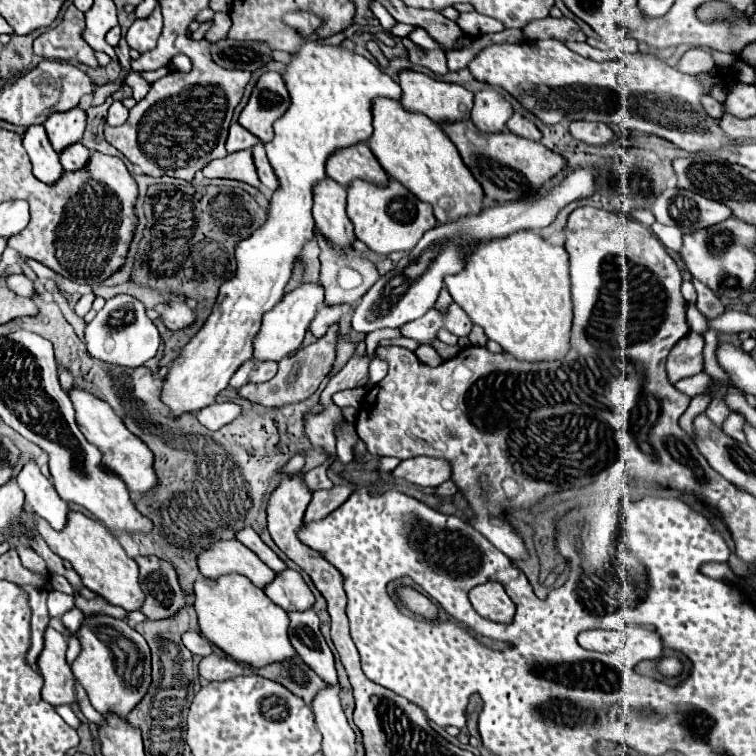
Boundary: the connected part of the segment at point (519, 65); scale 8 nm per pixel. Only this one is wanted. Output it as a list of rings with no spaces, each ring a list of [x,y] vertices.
[[[526,41],[526,43],[504,43],[504,45],[490,45],[484,47],[472,61],[470,61],[470,73],[478,81],[486,81],[492,87],[502,87],[508,91],[518,103],[534,113],[544,125],[560,123],[562,119],[568,121],[602,121],[602,123],[616,123],[626,129],[636,129],[642,133],[658,135],[668,141],[672,141],[676,147],[686,149],[690,153],[706,151],[706,149],[720,149],[734,145],[726,139],[722,129],[718,127],[718,121],[708,117],[702,109],[700,97],[704,95],[704,89],[696,81],[694,75],[680,73],[678,69],[670,67],[666,61],[658,59],[650,53],[634,53],[632,59],[616,59],[616,61],[592,61],[586,59],[572,49],[568,49],[562,41]]]

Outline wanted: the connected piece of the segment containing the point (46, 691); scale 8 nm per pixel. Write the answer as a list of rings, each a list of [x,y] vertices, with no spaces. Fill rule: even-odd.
[[[48,627],[44,633],[44,649],[38,657],[38,667],[40,675],[44,677],[42,699],[50,705],[78,703],[76,677],[66,661],[66,649],[68,649],[66,637]]]

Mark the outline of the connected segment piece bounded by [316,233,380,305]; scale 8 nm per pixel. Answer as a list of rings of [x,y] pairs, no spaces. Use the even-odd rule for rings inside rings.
[[[318,235],[318,245],[322,249],[320,253],[320,261],[322,261],[322,271],[320,271],[320,283],[324,285],[324,293],[326,293],[326,305],[338,305],[338,303],[354,303],[358,299],[364,297],[364,293],[378,281],[378,271],[376,267],[364,259],[360,253],[356,253],[354,249],[334,249],[322,235]],[[354,273],[358,273],[358,279],[354,283]]]

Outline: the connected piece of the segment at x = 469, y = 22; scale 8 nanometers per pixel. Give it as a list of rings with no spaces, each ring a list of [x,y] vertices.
[[[470,11],[470,13],[462,13],[456,21],[460,25],[460,29],[470,35],[470,37],[480,37],[480,35],[486,35],[486,33],[496,33],[496,31],[502,31],[502,23],[496,21],[496,19],[490,19],[478,11]]]

